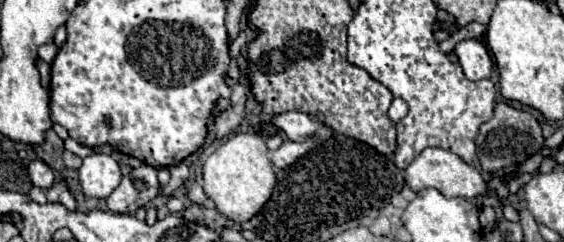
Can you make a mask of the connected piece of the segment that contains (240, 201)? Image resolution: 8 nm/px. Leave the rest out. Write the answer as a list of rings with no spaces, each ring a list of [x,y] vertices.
[[[234,134],[204,162],[204,192],[214,200],[216,208],[234,222],[246,222],[256,216],[266,200],[270,200],[274,184],[276,174],[262,136]]]

